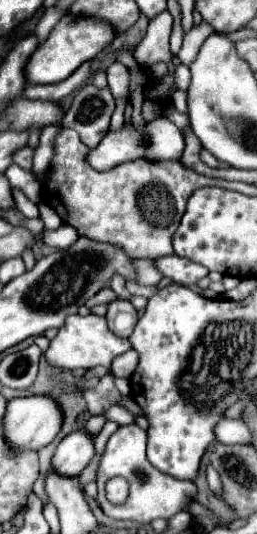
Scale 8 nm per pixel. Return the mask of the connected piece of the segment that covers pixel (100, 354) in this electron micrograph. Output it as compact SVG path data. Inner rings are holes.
M88 314L88 316L68 316L64 326L58 330L56 338L50 342L50 348L44 352L46 360L50 366L54 368L94 368L94 366L104 366L110 368L112 360L118 354L124 354L126 350L130 350L130 342L124 338L118 338L116 334L112 334L108 330L108 322L104 316L96 316L96 314Z

